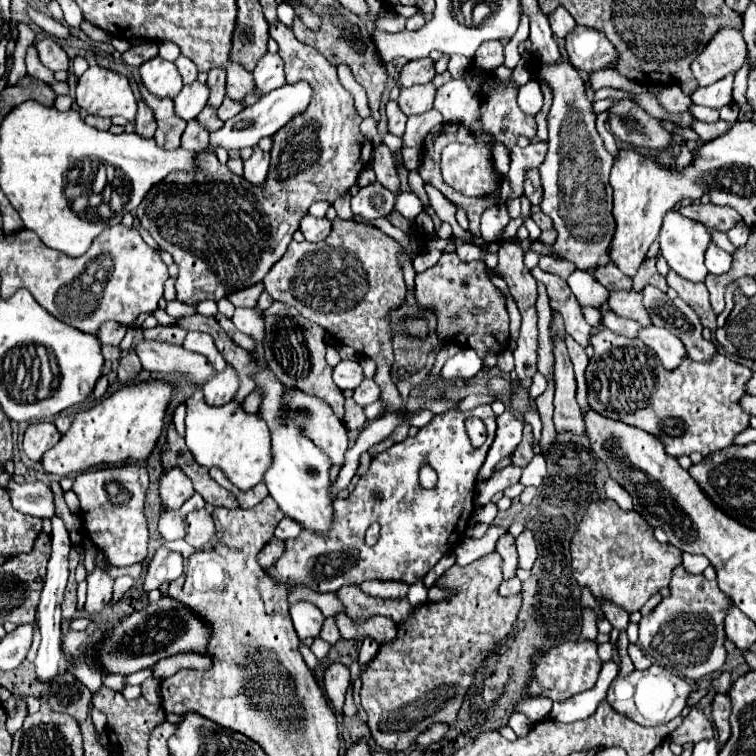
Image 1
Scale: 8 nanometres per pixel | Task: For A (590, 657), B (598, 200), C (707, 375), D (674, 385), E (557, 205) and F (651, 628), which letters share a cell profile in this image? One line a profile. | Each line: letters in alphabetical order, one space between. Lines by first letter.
A
B E
C D
F

